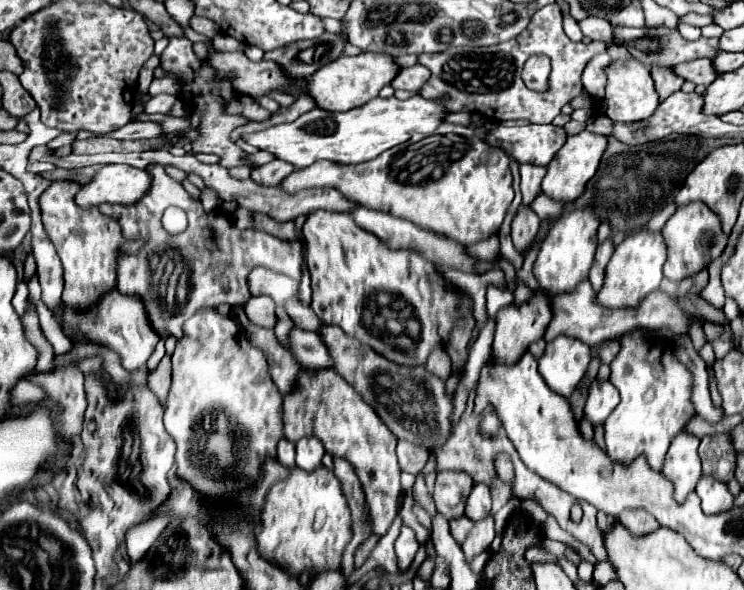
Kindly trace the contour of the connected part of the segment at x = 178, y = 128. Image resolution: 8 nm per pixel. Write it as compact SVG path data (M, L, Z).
M138 114L136 120L158 120L158 124L162 124L162 130L164 132L182 132L190 126L190 120L188 118L174 118L174 116L166 116L166 114Z

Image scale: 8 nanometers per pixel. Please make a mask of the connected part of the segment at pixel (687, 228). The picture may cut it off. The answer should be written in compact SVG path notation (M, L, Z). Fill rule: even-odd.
M694 202L694 204L678 208L664 224L662 236L664 236L666 248L668 248L668 260L664 264L664 276L668 280L682 280L682 278L702 270L704 266L708 266L714 258L718 258L722 254L726 240L728 240L720 230L718 216L710 208L706 208L706 204L702 204L702 202Z

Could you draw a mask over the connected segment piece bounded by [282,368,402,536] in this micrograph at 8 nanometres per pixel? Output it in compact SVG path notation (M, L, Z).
M306 370L298 372L298 384L284 394L282 402L284 436L298 442L302 436L314 436L322 440L324 448L334 456L342 456L356 466L360 482L364 486L374 532L384 536L396 518L400 496L400 464L396 455L398 439L382 424L378 414L358 396L358 392L342 380L334 370Z

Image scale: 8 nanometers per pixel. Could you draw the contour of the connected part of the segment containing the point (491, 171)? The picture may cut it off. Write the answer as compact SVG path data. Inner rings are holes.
M444 124L440 132L418 142L406 142L382 152L376 160L362 164L314 162L310 168L294 170L278 188L298 192L306 188L336 188L348 200L392 212L414 224L442 232L460 244L476 244L492 236L512 200L512 170L504 150L488 146L474 128Z

